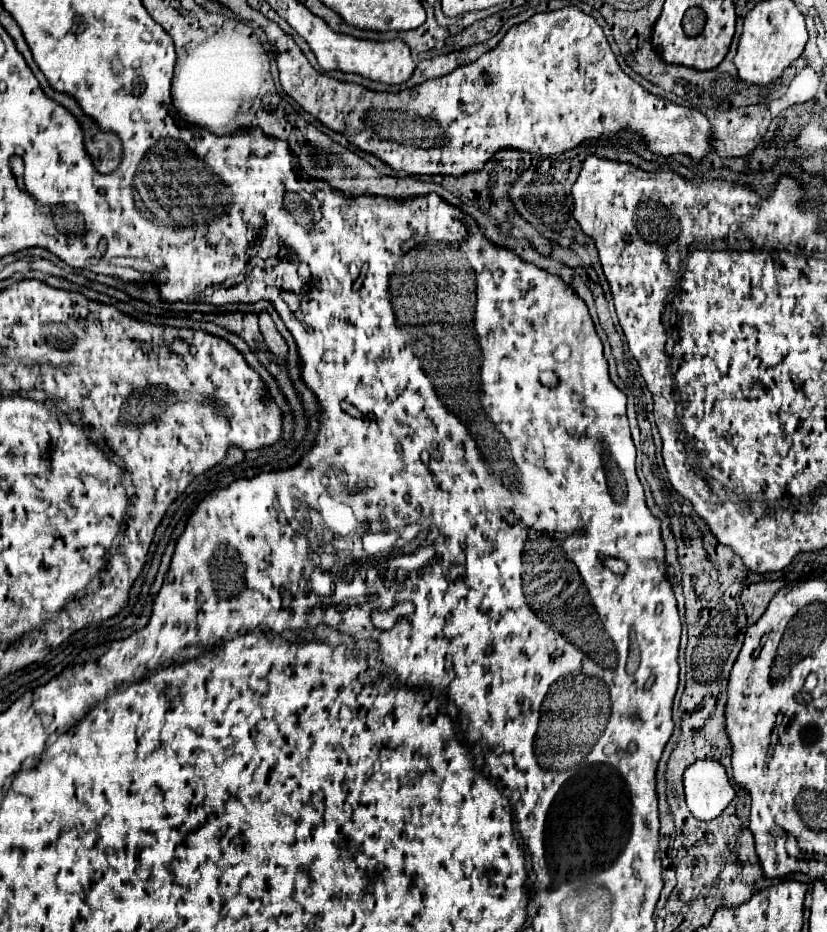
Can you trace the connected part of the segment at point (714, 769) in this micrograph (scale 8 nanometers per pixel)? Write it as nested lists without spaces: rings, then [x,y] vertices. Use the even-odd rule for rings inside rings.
[[[699,760],[683,774],[685,800],[697,820],[717,818],[735,796],[725,768],[713,760]]]

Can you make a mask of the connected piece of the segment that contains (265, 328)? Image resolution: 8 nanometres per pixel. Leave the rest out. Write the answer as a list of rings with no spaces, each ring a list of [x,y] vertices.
[[[261,312],[259,314],[259,326],[261,326],[261,334],[263,334],[263,340],[267,344],[267,348],[277,356],[277,358],[287,358],[287,352],[289,352],[289,346],[285,342],[285,338],[279,334],[279,330],[275,328],[269,312]]]

